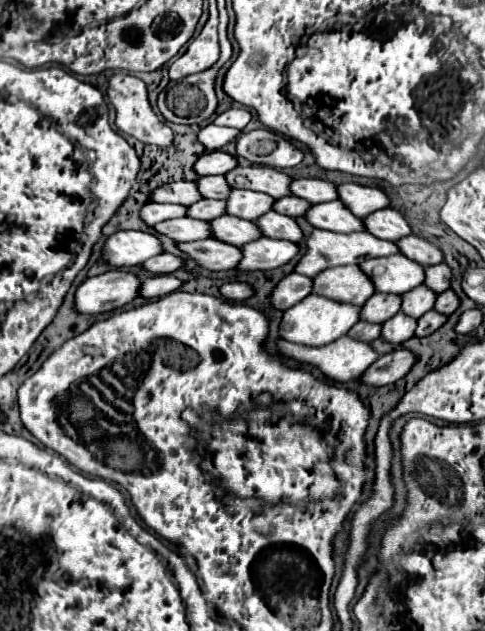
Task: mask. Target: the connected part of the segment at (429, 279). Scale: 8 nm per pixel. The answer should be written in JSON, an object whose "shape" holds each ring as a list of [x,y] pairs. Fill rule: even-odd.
{"shape":[[[447,264],[425,268],[425,284],[435,292],[449,290],[451,288],[451,268]]]}

